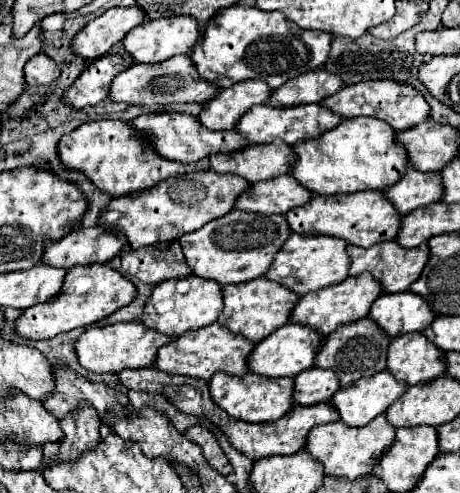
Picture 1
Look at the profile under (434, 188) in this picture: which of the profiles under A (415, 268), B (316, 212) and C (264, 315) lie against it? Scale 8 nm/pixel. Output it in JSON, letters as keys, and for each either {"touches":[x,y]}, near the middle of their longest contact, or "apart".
{"A":"apart","B":{"touches":[392,203]},"C":"apart"}

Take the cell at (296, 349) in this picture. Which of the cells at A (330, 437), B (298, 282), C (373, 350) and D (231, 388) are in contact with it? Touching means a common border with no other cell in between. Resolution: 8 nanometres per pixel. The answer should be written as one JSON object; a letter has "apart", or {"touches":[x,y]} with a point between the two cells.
{"A":"apart","B":"apart","C":{"touches":[319,351]},"D":{"touches":[270,377]}}

